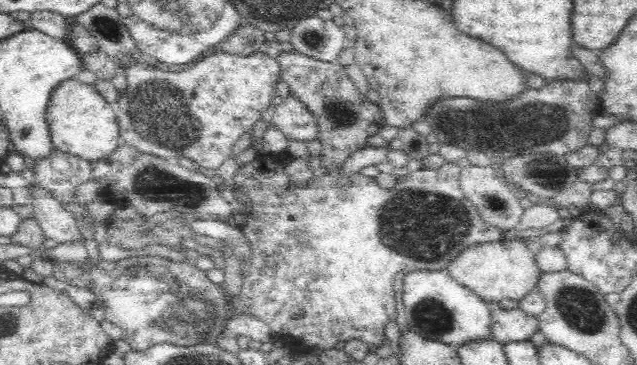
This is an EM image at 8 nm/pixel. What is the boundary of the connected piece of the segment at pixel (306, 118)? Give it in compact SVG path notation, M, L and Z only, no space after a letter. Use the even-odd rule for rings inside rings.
M291 95L275 106L272 124L286 137L286 140L310 142L310 140L316 140L318 136L315 118L300 101Z

